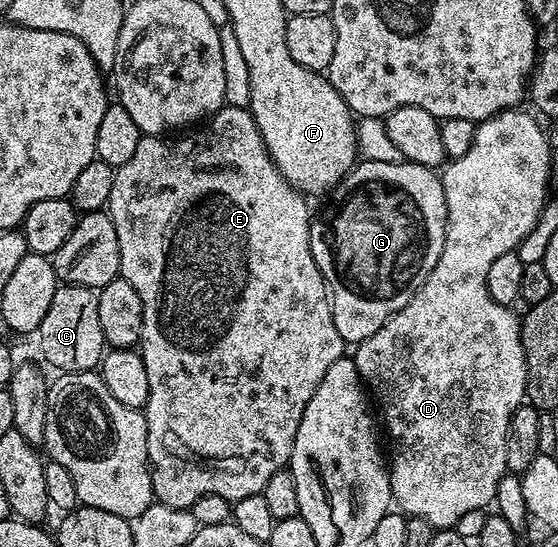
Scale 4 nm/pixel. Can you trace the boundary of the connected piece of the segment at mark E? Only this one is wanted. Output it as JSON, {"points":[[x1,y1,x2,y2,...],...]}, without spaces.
{"points":[[224,105,203,126,195,129,200,131,179,133,174,137,143,135,137,141,133,157,129,157,125,165,115,168,113,193,109,193,105,208,113,221,113,229,117,229,119,274,129,281,129,285,133,285,133,289,137,289,137,297,141,297,143,302,141,356,149,381,145,414,151,489,158,502,188,509,206,495,234,501,241,497,263,494,269,477,290,464,293,441,297,441,297,429,301,426,301,416,305,413,305,405,313,401,313,393,317,393,321,377,325,377,333,361,344,358,345,355,343,338,341,333,337,333,337,325,333,325,327,283,311,252,313,214,307,208,308,200,304,192,298,191,277,169,248,108]]}

